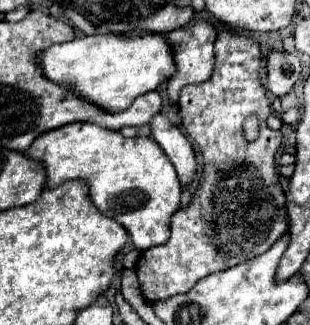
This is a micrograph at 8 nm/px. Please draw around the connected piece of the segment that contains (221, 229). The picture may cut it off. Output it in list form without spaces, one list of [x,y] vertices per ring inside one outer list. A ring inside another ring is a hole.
[[[222,30],[214,44],[214,60],[214,74],[206,82],[186,86],[180,92],[178,109],[184,124],[183,130],[188,138],[198,142],[206,166],[192,204],[172,216],[172,234],[168,242],[140,254],[136,272],[142,296],[150,302],[166,300],[176,294],[186,294],[200,278],[218,270],[226,270],[230,266],[246,262],[252,256],[266,252],[288,228],[288,214],[284,210],[286,196],[284,192],[274,192],[274,188],[278,188],[274,156],[282,142],[282,134],[266,126],[266,118],[270,116],[270,100],[266,98],[266,90],[260,84],[258,76],[262,62],[260,42],[230,30]],[[250,114],[256,114],[260,122],[260,134],[252,142],[244,136],[244,122]]]

